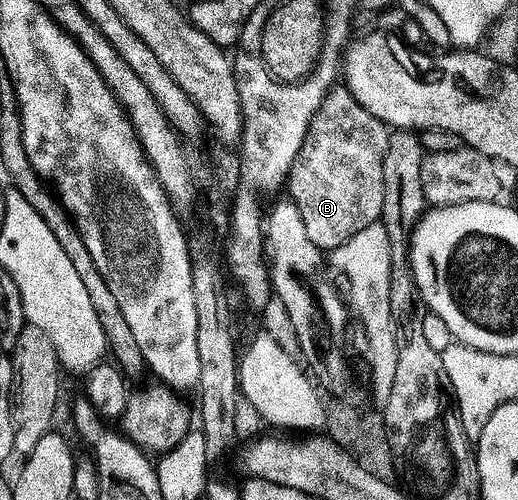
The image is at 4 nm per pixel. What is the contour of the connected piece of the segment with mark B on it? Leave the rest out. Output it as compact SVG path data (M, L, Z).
M344 84L334 86L313 117L311 128L303 140L303 148L299 148L299 156L289 174L287 191L288 197L297 205L299 216L303 216L311 244L315 244L321 251L337 250L347 244L351 236L359 236L363 228L371 228L371 224L382 221L381 213L385 203L383 160L387 160L390 133L390 127L371 116L371 112L367 112L367 108L355 100L353 93Z

